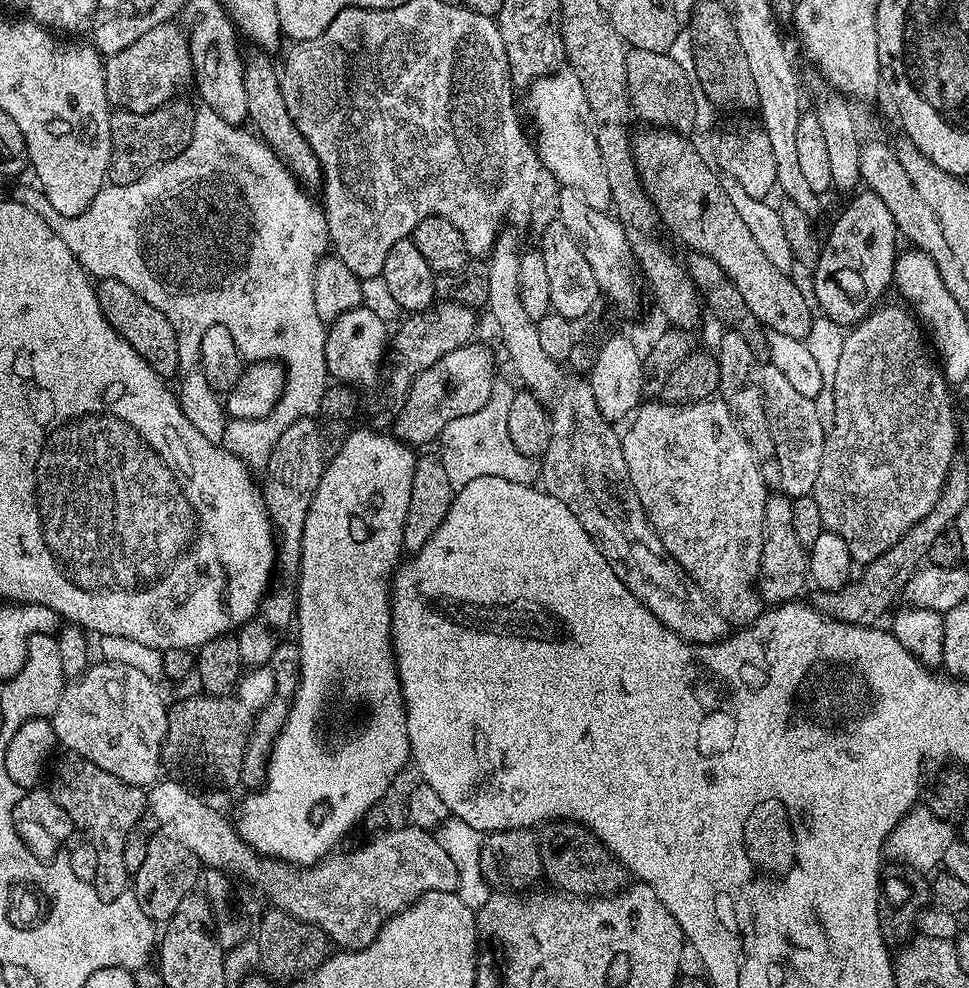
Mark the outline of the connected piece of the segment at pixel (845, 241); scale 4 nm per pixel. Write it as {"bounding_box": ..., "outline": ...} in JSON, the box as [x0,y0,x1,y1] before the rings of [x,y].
{"bounding_box":[811,191,898,326],"outline":[[[860,191],[851,197],[853,200],[845,206],[844,213],[833,222],[828,241],[823,241],[820,257],[811,269],[811,295],[814,300],[816,295],[818,308],[820,303],[821,310],[834,323],[847,326],[859,324],[881,303],[884,291],[893,283],[898,255],[894,214],[890,214],[886,202],[882,202],[878,194]]]}

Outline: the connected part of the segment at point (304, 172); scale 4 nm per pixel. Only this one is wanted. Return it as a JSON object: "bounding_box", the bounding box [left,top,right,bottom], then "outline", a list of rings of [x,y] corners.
{"bounding_box":[243,46,324,190],"outline":[[[252,46],[243,53],[244,81],[246,82],[246,102],[248,103],[248,120],[261,140],[266,141],[280,155],[280,161],[289,172],[300,181],[305,189],[313,190],[321,187],[324,175],[320,169],[314,150],[310,150],[310,142],[302,138],[296,122],[290,118],[290,110],[286,110],[286,98],[282,98],[280,77],[277,69],[267,60],[261,49]]]}

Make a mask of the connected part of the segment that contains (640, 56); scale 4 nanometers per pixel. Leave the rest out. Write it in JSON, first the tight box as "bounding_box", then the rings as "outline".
{"bounding_box":[626,50,696,134],"outline":[[[638,50],[626,51],[626,86],[633,113],[641,116],[648,126],[666,128],[681,134],[691,133],[696,124],[696,100],[692,97],[694,80],[689,72],[682,70],[678,62],[667,52]]]}

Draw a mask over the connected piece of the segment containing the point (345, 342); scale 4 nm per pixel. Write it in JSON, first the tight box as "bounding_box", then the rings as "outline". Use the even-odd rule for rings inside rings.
{"bounding_box":[326,306,390,390],"outline":[[[361,306],[342,314],[335,322],[327,325],[326,366],[333,381],[360,390],[361,387],[370,387],[376,379],[376,383],[381,379],[386,349],[390,344],[390,328],[383,323],[387,324],[379,311]],[[380,363],[382,363],[381,368]]]}

